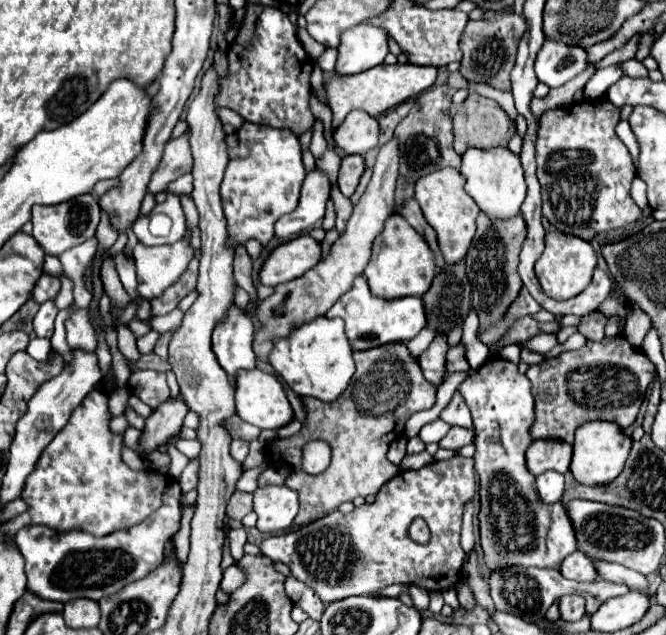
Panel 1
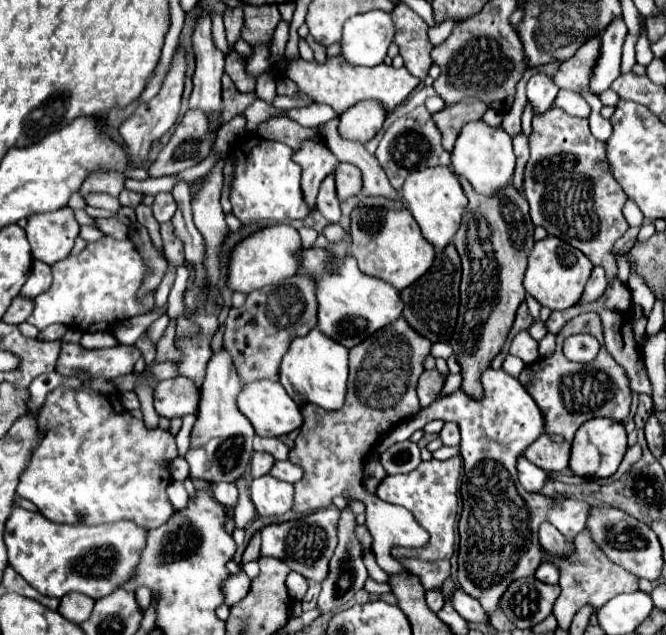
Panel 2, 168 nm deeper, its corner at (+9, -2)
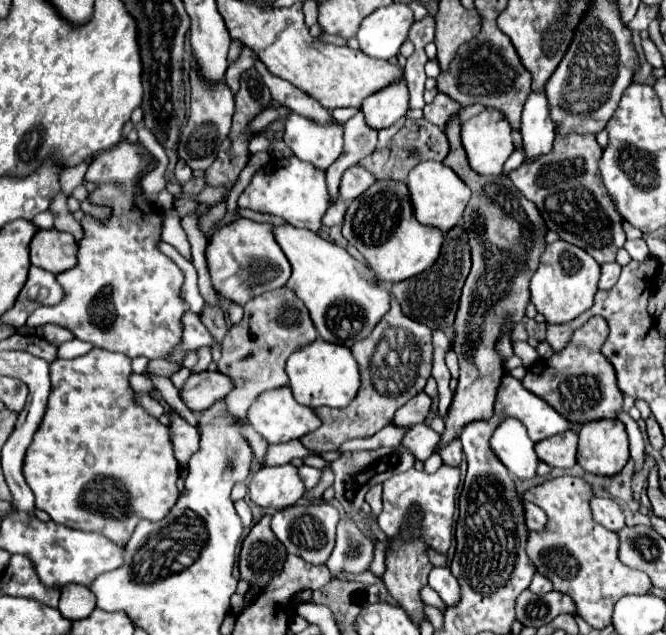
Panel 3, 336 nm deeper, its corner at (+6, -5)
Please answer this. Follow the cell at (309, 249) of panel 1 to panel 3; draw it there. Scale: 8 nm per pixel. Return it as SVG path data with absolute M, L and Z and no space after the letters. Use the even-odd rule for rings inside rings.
M248 218L234 220L232 224L214 230L214 236L206 248L206 264L214 290L242 306L246 300L260 296L266 290L284 286L292 274L290 262L274 238L274 226Z

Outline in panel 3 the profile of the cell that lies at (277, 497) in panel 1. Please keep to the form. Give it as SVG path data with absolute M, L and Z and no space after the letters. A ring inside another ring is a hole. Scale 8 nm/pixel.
M284 464L276 468L260 468L252 476L248 490L254 504L262 508L284 510L302 498L304 484L298 476L298 470L292 464Z

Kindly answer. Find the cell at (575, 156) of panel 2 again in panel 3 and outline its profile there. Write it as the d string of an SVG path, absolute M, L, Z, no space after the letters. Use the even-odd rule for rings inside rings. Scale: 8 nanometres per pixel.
M556 134L554 146L548 154L522 162L508 176L522 194L536 204L546 228L556 232L562 240L586 250L598 264L616 262L616 252L624 246L626 234L622 230L622 216L602 184L598 160L602 148L594 134Z

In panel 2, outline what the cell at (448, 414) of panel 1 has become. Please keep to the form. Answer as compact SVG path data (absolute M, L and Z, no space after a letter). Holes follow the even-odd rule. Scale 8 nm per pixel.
M445 423L445 427L439 433L443 445L447 447L457 447L459 445L459 427L455 423Z

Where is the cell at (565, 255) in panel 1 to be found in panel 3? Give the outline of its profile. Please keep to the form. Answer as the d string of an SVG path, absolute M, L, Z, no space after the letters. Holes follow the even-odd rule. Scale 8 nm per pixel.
M556 240L548 244L544 254L540 256L540 266L530 280L530 302L540 314L546 316L546 322L570 322L592 306L594 294L598 290L598 280L600 266L594 264L594 260L590 260L590 256L582 248L566 244L564 240Z

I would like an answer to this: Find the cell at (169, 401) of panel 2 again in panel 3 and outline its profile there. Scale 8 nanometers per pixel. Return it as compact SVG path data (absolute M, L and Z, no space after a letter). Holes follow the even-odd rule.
M204 370L200 374L190 374L180 390L180 398L192 412L202 412L210 408L210 404L226 398L230 388L232 384L226 374Z

